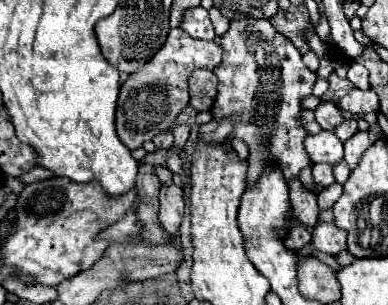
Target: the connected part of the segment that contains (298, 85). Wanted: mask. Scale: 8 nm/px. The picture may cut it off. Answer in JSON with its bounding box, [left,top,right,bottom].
[212,19,316,185]

